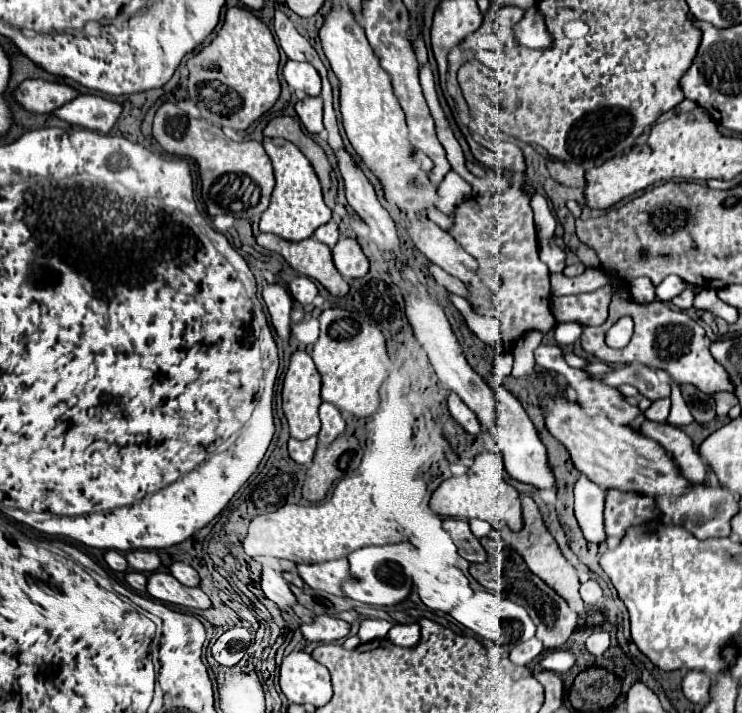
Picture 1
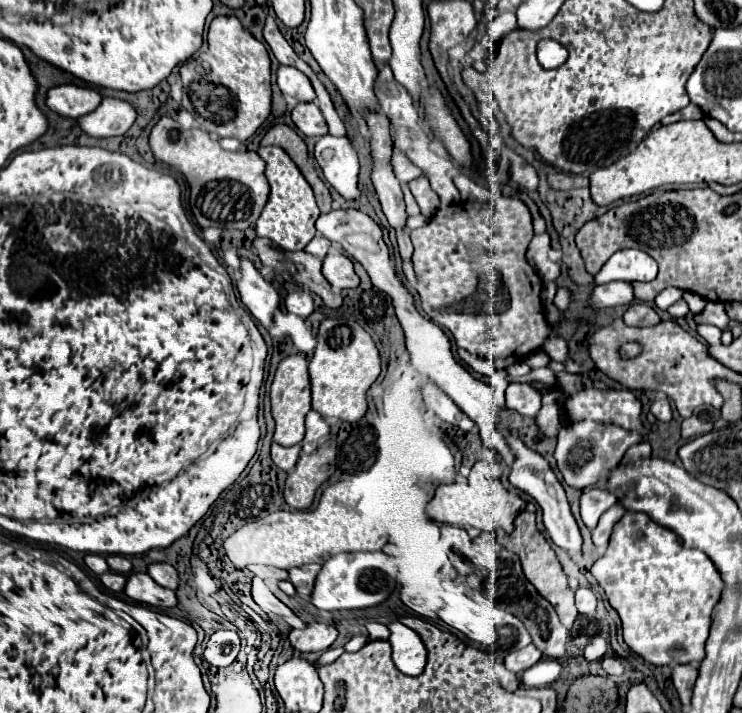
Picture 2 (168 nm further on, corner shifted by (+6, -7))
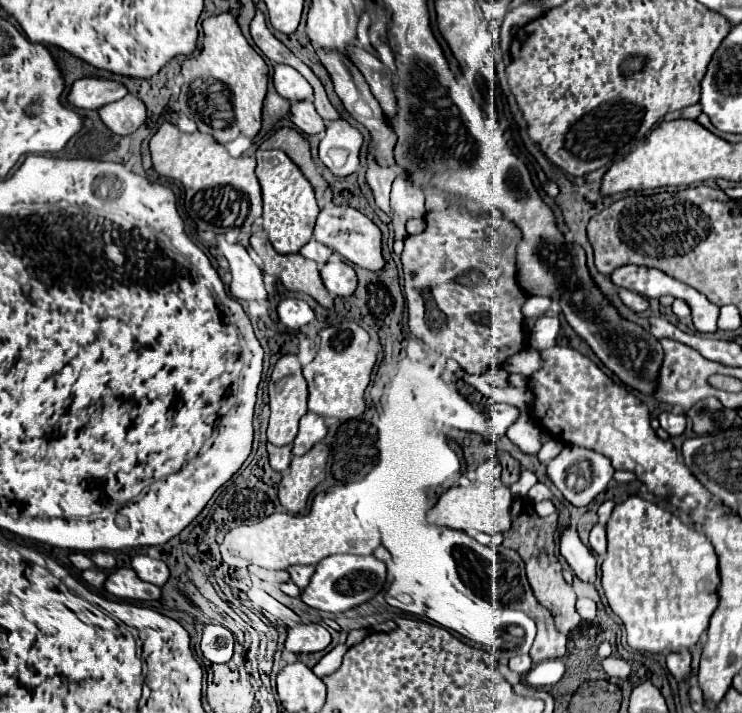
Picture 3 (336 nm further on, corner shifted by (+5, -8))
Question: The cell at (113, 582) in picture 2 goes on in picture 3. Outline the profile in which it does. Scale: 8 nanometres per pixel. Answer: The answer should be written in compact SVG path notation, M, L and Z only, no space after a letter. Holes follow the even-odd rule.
M91 568L91 570L85 570L83 572L83 580L95 588L103 588L105 586L105 580L107 580L107 572L99 570L99 568Z

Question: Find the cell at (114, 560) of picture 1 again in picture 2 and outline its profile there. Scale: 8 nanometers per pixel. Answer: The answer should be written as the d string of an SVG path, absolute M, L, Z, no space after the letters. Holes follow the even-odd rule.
M86 555L84 557L84 563L90 571L94 571L96 575L100 573L106 573L108 571L108 565L106 565L106 559L102 555Z

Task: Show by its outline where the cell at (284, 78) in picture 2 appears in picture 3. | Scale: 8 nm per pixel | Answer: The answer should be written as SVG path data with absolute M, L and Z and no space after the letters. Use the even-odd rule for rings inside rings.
M277 64L273 70L273 84L277 92L287 100L313 100L313 88L291 66Z

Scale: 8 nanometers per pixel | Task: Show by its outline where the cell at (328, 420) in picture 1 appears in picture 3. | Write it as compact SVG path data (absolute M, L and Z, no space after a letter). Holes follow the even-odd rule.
M305 414L299 422L299 434L293 442L293 454L303 456L307 454L317 442L321 442L327 434L327 428L323 424L323 418L317 414Z

